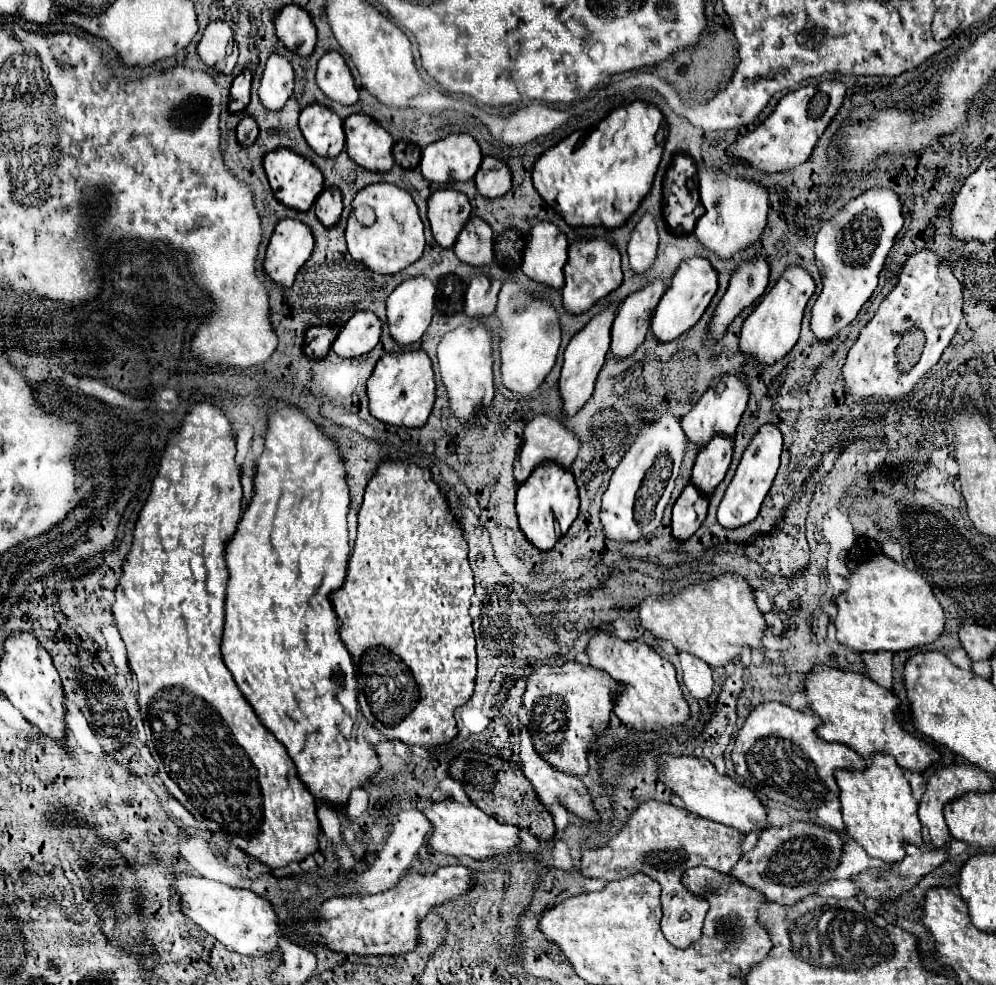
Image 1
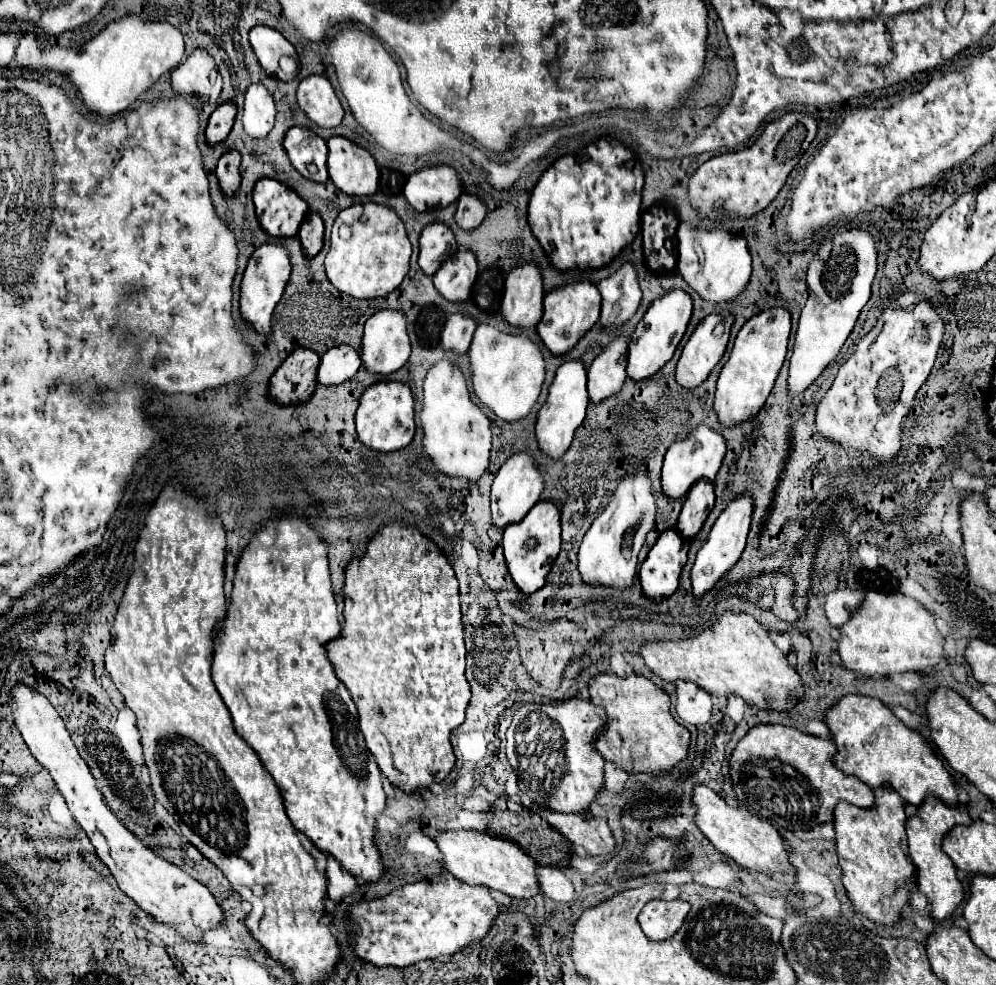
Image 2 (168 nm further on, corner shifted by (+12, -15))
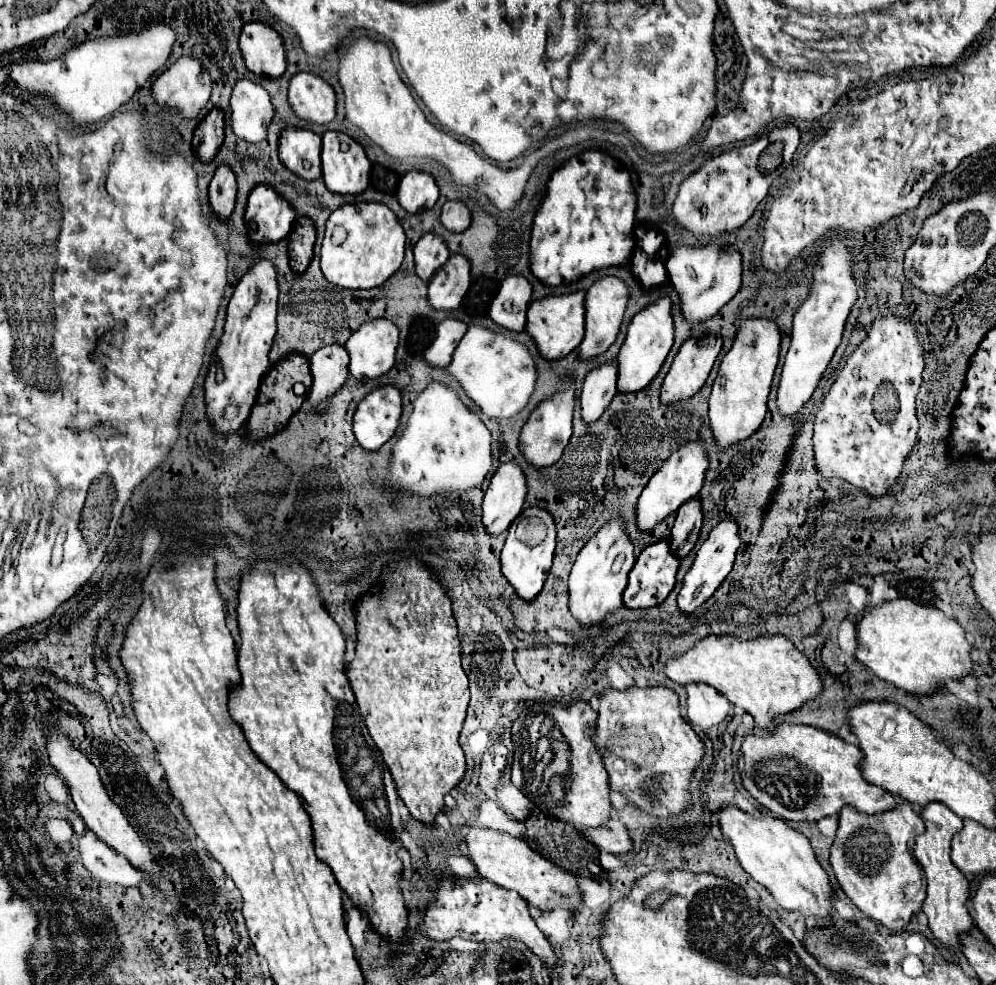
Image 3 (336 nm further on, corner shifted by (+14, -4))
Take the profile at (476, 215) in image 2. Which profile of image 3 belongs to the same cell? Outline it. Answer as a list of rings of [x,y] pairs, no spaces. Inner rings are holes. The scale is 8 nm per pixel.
[[[447,202],[441,212],[441,224],[453,232],[463,232],[471,224],[471,210],[465,206],[465,202]]]

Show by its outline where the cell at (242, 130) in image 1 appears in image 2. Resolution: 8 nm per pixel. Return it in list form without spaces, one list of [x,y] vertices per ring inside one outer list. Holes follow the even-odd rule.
[[[229,151],[219,159],[219,165],[215,169],[215,175],[219,179],[219,187],[225,197],[233,197],[239,189],[241,175],[239,175],[239,161],[241,155],[237,151]]]

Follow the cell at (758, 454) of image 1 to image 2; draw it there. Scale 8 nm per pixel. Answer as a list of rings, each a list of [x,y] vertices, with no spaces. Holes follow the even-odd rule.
[[[739,495],[715,521],[709,539],[705,541],[705,545],[699,549],[695,565],[691,569],[691,583],[693,583],[693,597],[695,601],[699,601],[709,589],[715,587],[715,583],[739,561],[743,549],[745,549],[745,541],[747,541],[747,533],[749,533],[749,523],[751,523],[751,497],[749,495]]]

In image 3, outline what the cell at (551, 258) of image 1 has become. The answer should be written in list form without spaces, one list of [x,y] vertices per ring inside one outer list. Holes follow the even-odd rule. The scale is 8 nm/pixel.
[[[509,274],[491,304],[489,316],[503,328],[521,332],[525,328],[525,314],[533,294],[533,286],[519,274]]]

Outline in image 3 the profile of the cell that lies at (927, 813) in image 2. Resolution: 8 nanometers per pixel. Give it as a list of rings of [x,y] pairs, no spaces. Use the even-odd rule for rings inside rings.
[[[931,802],[921,810],[921,818],[925,822],[925,832],[917,836],[913,854],[919,862],[919,866],[925,872],[927,878],[927,898],[923,902],[923,912],[929,918],[929,928],[935,934],[935,938],[951,948],[959,948],[959,934],[971,930],[971,916],[967,912],[967,900],[969,900],[969,882],[961,874],[961,870],[951,862],[951,838],[963,828],[963,818],[959,818],[955,812],[951,812],[941,802]]]

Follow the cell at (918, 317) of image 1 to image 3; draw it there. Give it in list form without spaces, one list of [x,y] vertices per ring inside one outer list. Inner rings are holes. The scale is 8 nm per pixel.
[[[891,312],[873,322],[867,338],[847,358],[843,370],[831,384],[819,412],[815,414],[813,448],[823,478],[839,476],[871,496],[881,496],[891,488],[903,470],[905,456],[911,452],[917,440],[919,424],[915,418],[915,396],[921,386],[921,372],[925,368],[923,354],[923,340],[919,338],[919,330],[909,316]]]

